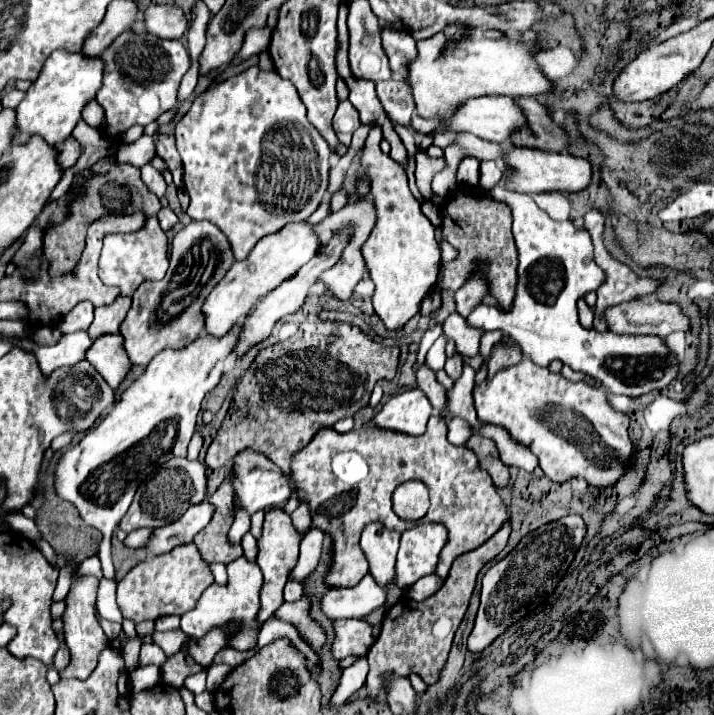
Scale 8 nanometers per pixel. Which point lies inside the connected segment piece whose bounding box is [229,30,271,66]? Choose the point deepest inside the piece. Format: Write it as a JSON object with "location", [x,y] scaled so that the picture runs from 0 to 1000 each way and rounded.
{"location":[357,56]}

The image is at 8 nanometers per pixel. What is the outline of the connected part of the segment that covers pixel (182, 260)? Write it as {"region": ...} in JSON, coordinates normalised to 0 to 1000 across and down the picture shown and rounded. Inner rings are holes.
{"region":[[[270,308],[256,316],[239,338],[237,378],[231,389],[223,394],[203,394],[186,411],[186,428],[169,453],[169,470],[175,473],[181,503],[189,512],[206,512],[225,490],[256,487],[282,470],[287,462],[287,453],[282,453],[282,425],[296,403],[312,392],[326,366],[321,336],[301,313],[293,308]]]}

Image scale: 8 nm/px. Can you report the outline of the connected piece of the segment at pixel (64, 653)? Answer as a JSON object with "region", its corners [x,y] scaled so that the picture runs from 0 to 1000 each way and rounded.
{"region":[[[80,884],[80,890],[83,890],[83,912],[74,920],[74,934],[80,940],[88,940],[99,926],[99,915],[97,915],[97,906],[94,906],[94,901],[88,895],[88,884]]]}

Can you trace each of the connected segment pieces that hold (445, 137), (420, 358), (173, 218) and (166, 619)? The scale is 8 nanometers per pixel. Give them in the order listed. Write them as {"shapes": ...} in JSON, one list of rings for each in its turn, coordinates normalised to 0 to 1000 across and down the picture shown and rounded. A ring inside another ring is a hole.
{"shapes":[[[[626,182],[626,185],[618,185],[618,187],[612,187],[612,190],[606,193],[606,201],[609,201],[609,204],[615,204],[615,207],[626,207],[629,201],[634,201],[634,199],[640,196],[640,190],[643,190],[643,185]]],[[[612,453],[612,456],[606,457],[605,460],[599,460],[595,467],[592,469],[588,484],[585,488],[584,495],[584,506],[578,512],[578,517],[583,520],[585,515],[595,506],[597,494],[599,492],[601,487],[609,478],[609,476],[618,470],[620,466],[619,463],[619,453]]],[[[227,290],[220,303],[227,322],[231,324],[241,320],[249,310],[249,303],[237,290]]],[[[246,860],[225,862],[217,867],[218,883],[237,883],[252,878],[252,863]]]]}

